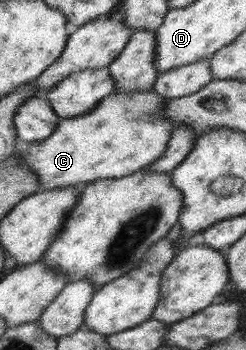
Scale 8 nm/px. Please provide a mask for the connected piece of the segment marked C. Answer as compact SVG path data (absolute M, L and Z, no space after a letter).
M151 91L115 92L104 97L95 109L79 117L61 118L53 135L22 151L18 159L26 163L38 177L39 190L58 187L84 186L101 179L113 179L131 175L153 163L166 149L175 124L165 116L167 97Z

